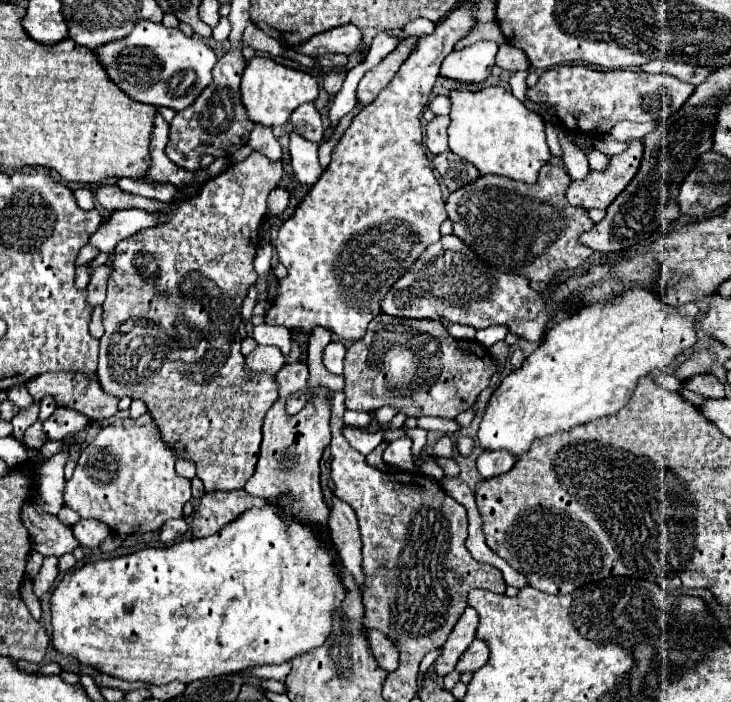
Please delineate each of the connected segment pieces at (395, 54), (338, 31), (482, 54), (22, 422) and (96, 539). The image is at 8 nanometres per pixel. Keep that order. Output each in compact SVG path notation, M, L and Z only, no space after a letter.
M408 37L404 39L388 57L384 57L376 67L372 67L360 81L358 85L358 103L362 107L370 105L378 93L392 81L392 77L396 75L396 71L400 69L400 65L410 57L410 53L416 47L416 37Z
M356 25L334 27L332 31L314 35L312 39L308 39L308 43L302 43L300 47L294 47L294 49L304 55L324 55L324 53L342 53L342 55L362 53L364 55L366 53L362 33L360 29L356 29Z
M478 41L462 51L452 51L442 61L440 75L460 83L482 83L494 67L496 51L498 45L492 41Z
M32 403L27 408L20 409L19 413L12 419L13 435L24 445L24 433L38 420L40 403Z
M80 519L74 527L72 533L76 535L78 543L84 547L98 547L108 535L110 535L110 527L96 521L96 519Z

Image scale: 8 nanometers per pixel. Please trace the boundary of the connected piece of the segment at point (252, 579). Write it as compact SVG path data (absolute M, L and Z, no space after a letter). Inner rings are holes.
M268 501L260 509L252 507L252 511L246 511L246 515L240 515L240 519L228 523L216 535L210 535L204 539L190 539L190 541L184 539L172 547L162 547L162 549L150 547L150 549L136 551L132 555L100 559L96 563L86 563L78 571L66 573L66 577L60 581L60 585L52 593L52 625L54 625L52 645L58 653L76 657L80 663L90 665L110 677L118 677L124 681L142 681L142 683L152 683L152 685L166 685L172 681L180 681L188 685L198 679L238 673L250 667L280 665L280 663L294 659L296 655L302 655L314 647L320 647L324 639L330 635L332 611L340 609L342 599L344 599L344 589L332 565L332 557L320 539L320 533L314 527L304 525L300 521L292 521L286 529L284 519L276 511L276 507Z

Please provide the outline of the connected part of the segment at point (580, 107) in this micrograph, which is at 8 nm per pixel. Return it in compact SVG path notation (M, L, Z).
M556 65L546 69L534 87L528 87L526 97L534 103L548 105L556 111L558 123L568 129L578 129L582 133L590 133L594 137L604 135L618 121L662 121L678 111L684 101L692 95L694 85L680 81L670 73L642 73L630 69L616 71L598 71L588 65Z

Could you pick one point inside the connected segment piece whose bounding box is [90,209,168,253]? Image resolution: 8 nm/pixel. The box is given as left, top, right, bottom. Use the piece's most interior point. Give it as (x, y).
(122, 224)

